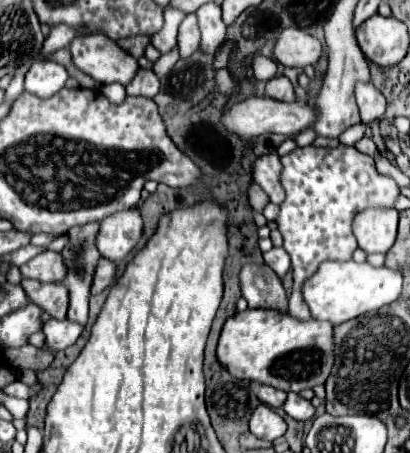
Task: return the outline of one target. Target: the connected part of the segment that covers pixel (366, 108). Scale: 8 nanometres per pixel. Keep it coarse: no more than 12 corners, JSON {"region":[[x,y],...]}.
{"region":[[358,82],[356,104],[362,122],[386,112],[386,98],[372,84]]}

